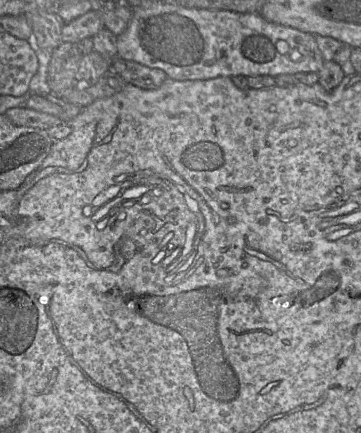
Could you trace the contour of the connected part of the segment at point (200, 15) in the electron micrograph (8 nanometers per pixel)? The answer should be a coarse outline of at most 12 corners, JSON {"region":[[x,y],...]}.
{"region":[[132,8],[117,56],[174,80],[318,72],[258,12]]}

